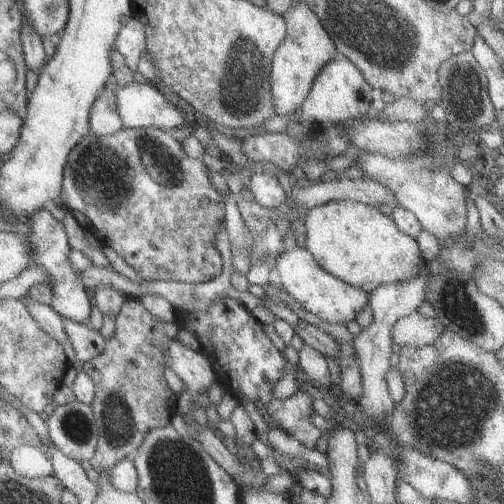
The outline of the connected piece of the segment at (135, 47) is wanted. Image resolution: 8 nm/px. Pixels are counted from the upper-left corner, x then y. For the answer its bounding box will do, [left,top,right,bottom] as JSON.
[114,17,144,72]

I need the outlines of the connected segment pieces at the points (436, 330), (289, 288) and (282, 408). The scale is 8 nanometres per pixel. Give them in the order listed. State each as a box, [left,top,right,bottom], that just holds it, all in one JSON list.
[[390,312,445,347],[273,246,368,324],[265,389,320,449]]

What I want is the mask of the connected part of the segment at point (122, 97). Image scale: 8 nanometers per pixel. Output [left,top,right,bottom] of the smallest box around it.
[115,81,187,133]

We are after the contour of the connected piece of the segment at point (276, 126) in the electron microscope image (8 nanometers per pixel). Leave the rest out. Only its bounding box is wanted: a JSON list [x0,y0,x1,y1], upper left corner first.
[247,51,375,133]

